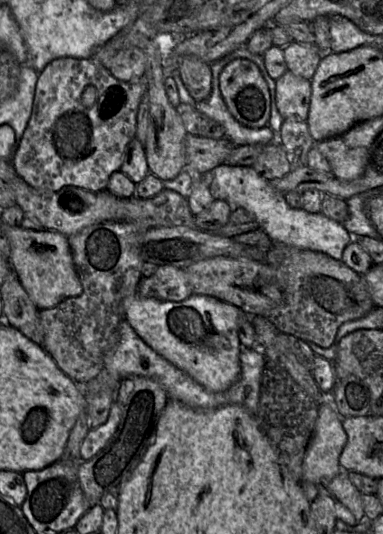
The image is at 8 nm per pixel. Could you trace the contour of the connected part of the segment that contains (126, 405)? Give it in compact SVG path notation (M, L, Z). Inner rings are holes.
M128 376L120 381L117 401L121 405L122 414L116 432L96 455L78 463L79 483L90 505L98 504L105 493L117 497L121 486L146 452L168 396L156 380L144 376Z

